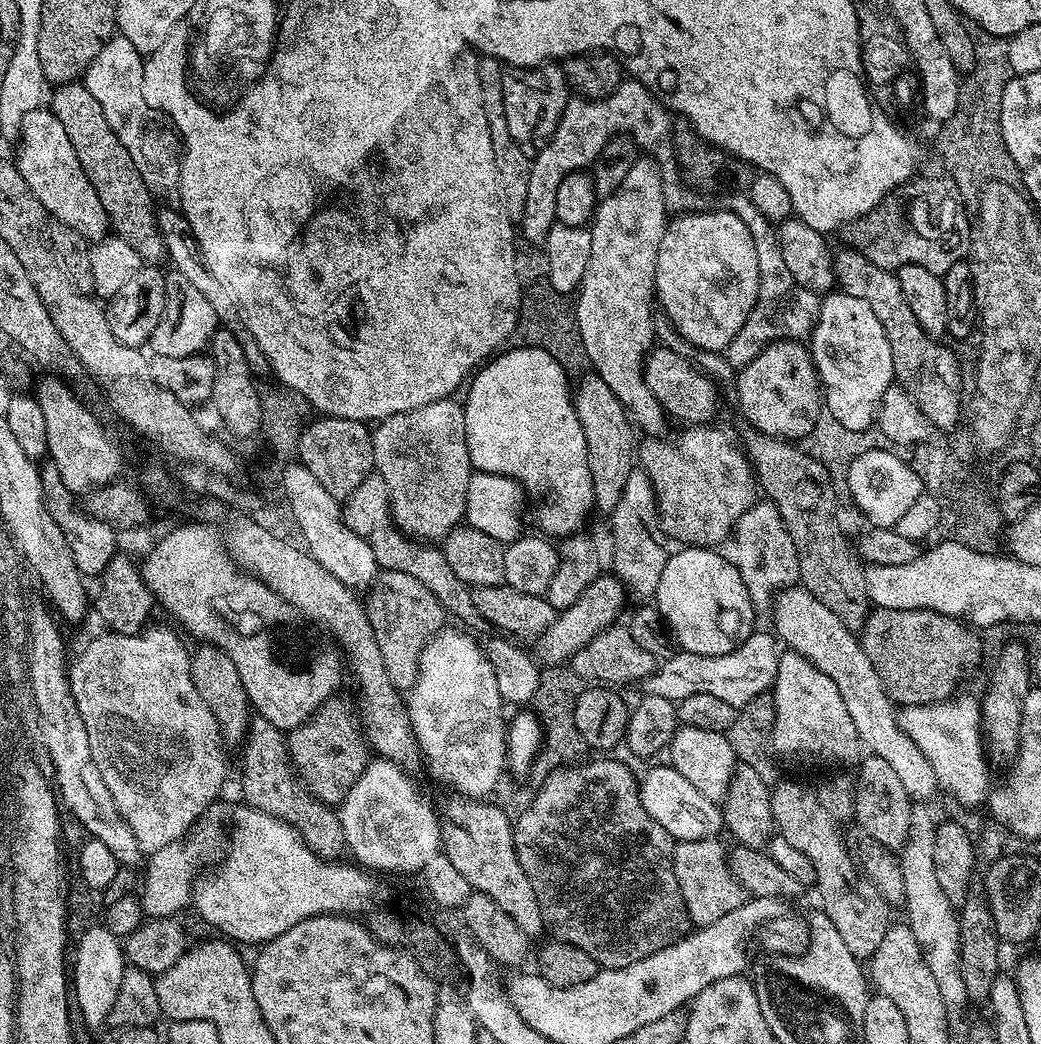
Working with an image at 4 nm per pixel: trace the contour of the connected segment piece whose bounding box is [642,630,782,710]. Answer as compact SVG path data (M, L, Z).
M754 630L750 638L742 642L742 646L738 646L730 654L721 656L677 651L676 655L669 656L647 680L643 681L643 691L647 695L666 698L673 702L690 698L690 694L715 694L738 710L744 708L746 702L750 702L750 698L769 691L775 682L782 652L780 648L776 649L777 637L771 631L768 632Z

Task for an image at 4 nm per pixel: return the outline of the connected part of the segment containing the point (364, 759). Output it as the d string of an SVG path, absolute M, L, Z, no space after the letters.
M341 698L327 700L302 726L293 728L287 733L288 752L292 755L292 766L301 780L323 804L339 805L346 793L354 786L354 782L362 773L370 759L370 745L364 739L362 725L357 713L348 709L348 704Z

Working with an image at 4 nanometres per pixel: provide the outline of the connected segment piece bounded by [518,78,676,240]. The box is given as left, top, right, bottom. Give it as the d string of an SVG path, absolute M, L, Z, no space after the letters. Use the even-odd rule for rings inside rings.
M626 78L618 86L618 90L614 90L614 94L610 94L601 100L586 100L583 98L569 99L566 110L558 126L556 132L552 135L551 140L539 149L531 157L532 169L530 170L530 186L526 190L526 206L522 210L522 214L518 217L518 228L524 231L524 236L528 240L544 237L548 231L552 229L554 217L552 215L552 207L556 201L558 194L558 186L562 186L562 178L571 172L579 172L587 169L595 164L596 160L604 152L604 147L612 141L615 136L621 134L630 134L632 139L636 141L637 149L644 148L649 157L655 160L661 166L675 165L676 151L672 149L672 121L673 113L665 108L664 104L655 94L645 86L640 80Z

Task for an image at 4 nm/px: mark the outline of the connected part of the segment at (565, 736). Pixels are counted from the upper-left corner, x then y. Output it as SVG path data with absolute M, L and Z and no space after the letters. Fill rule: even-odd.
M549 665L540 673L538 690L532 703L533 711L539 715L542 729L542 751L536 758L535 773L548 775L555 767L573 763L582 753L587 753L588 747L574 725L574 706L576 698L580 697L588 687L587 675L576 672L570 666Z

